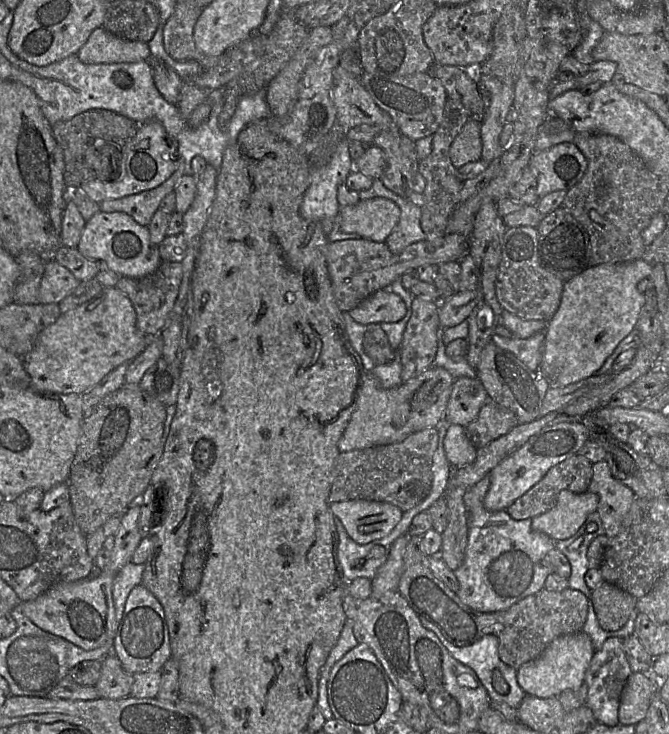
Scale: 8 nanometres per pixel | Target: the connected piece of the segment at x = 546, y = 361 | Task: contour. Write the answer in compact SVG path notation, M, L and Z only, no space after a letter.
M643 258L622 263L606 263L590 267L581 274L563 284L563 291L558 309L546 327L543 342L543 356L538 372L551 386L566 386L586 379L603 366L605 360L613 353L617 345L634 330L642 307L645 304L646 290L642 281L649 279L653 265Z

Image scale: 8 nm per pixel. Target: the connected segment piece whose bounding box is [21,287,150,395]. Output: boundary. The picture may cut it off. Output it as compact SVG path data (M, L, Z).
M104 287L94 298L61 313L54 323L38 334L32 350L21 358L35 389L57 394L82 395L112 370L136 358L144 351L149 340L150 338L137 328L136 312L130 299L116 287Z

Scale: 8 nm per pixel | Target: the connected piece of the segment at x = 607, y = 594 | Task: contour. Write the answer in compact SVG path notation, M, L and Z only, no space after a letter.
M607 582L592 590L589 600L600 627L605 631L619 630L636 611L637 599Z

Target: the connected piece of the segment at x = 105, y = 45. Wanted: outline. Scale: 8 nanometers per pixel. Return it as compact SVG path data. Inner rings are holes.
M103 27L93 30L76 55L85 64L150 62L151 58L148 43L122 39Z

